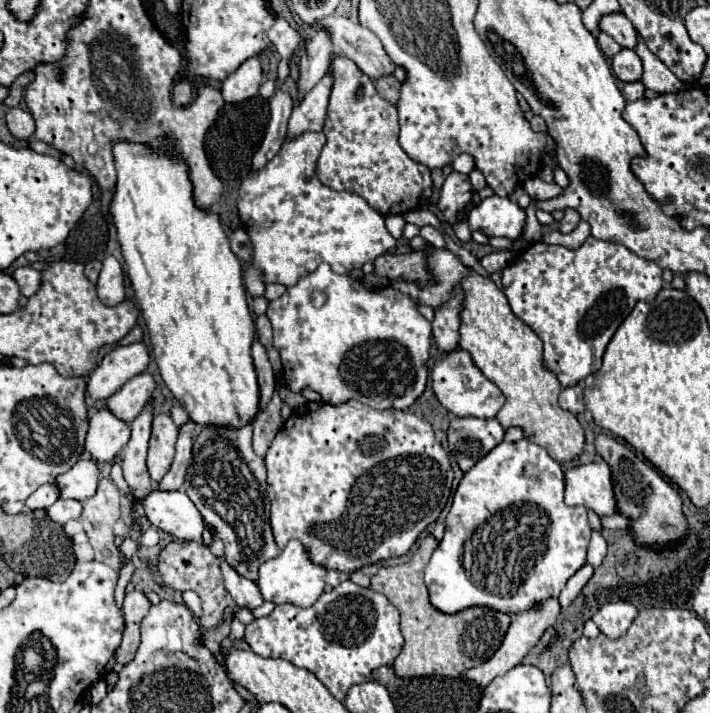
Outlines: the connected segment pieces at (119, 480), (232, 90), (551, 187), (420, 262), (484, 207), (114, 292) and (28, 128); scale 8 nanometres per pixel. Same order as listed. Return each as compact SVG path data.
M114 462L114 464L112 464L112 474L110 474L110 478L116 482L116 486L118 486L124 494L131 497L131 490L128 487L126 480L124 480L124 476L122 476L122 468L120 468L120 464L118 464L118 462Z
M248 58L238 70L234 70L224 82L222 82L222 96L224 102L242 102L250 100L258 94L258 88L262 84L262 66L260 60Z
M538 176L534 180L526 180L524 190L532 200L550 200L562 194L562 188L558 184L546 184Z
M410 252L410 254L382 254L374 260L374 274L386 276L388 280L404 280L404 282L422 282L430 280L426 270L426 254L424 252Z
M496 194L482 200L468 214L470 230L478 230L486 236L504 236L516 240L522 236L522 224L526 224L526 212L510 198Z
M106 256L102 262L102 272L98 278L98 298L106 306L118 306L124 300L124 276L118 260L114 256Z
M10 108L6 112L6 122L8 122L8 128L10 132L16 136L16 138L22 138L22 140L30 140L32 134L34 134L34 120L28 112L20 110L20 108Z

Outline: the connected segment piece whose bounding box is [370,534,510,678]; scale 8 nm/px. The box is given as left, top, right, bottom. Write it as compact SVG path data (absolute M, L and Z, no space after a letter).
M428 534L426 538L422 538L418 552L406 562L406 564L398 564L398 566L388 566L388 568L380 568L378 574L372 576L372 584L370 588L374 592L382 592L400 612L400 630L404 636L404 648L398 654L396 662L394 662L394 674L400 678L416 678L416 676L460 676L466 668L474 668L482 662L486 662L502 644L506 628L510 626L510 616L490 610L490 608L468 608L462 610L458 614L442 614L438 612L430 600L428 600L428 590L424 586L424 568L428 564L428 550L436 550L438 540Z

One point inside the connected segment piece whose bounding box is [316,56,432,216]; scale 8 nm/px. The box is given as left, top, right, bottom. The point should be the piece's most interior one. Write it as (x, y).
(362, 155)

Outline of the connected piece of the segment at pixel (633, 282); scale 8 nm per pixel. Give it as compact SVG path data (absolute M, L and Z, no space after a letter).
M588 236L578 250L546 242L532 244L514 264L502 270L502 286L514 316L528 324L544 342L544 368L554 372L560 384L568 388L582 382L602 366L602 356L610 338L632 312L636 302L654 300L662 288L662 268L650 260L642 260L622 244Z

